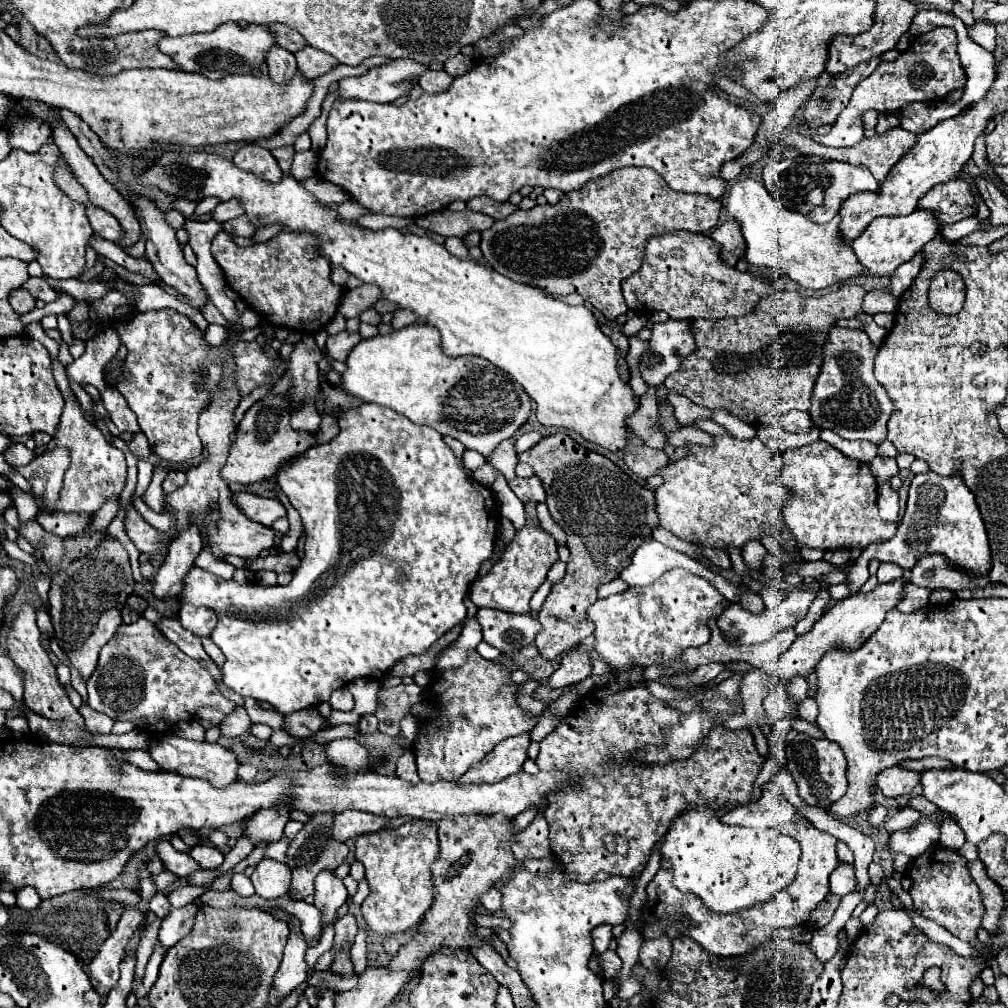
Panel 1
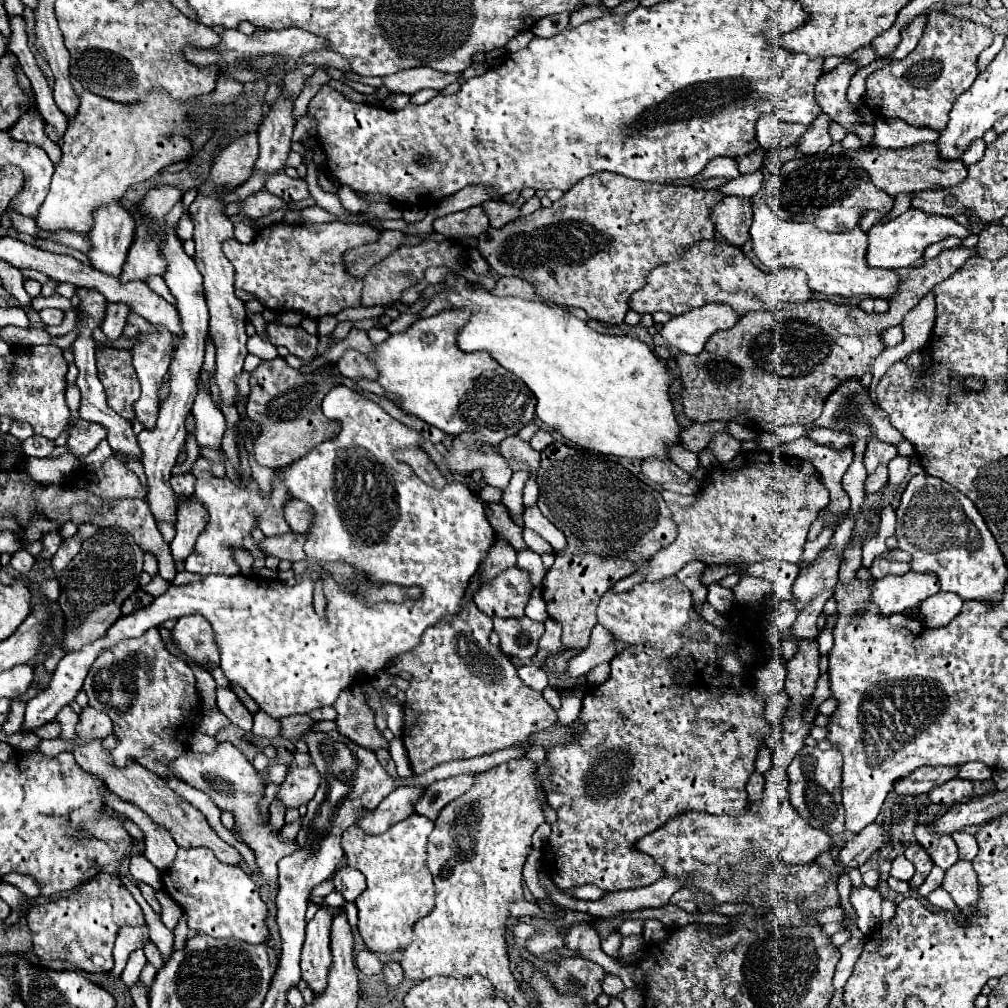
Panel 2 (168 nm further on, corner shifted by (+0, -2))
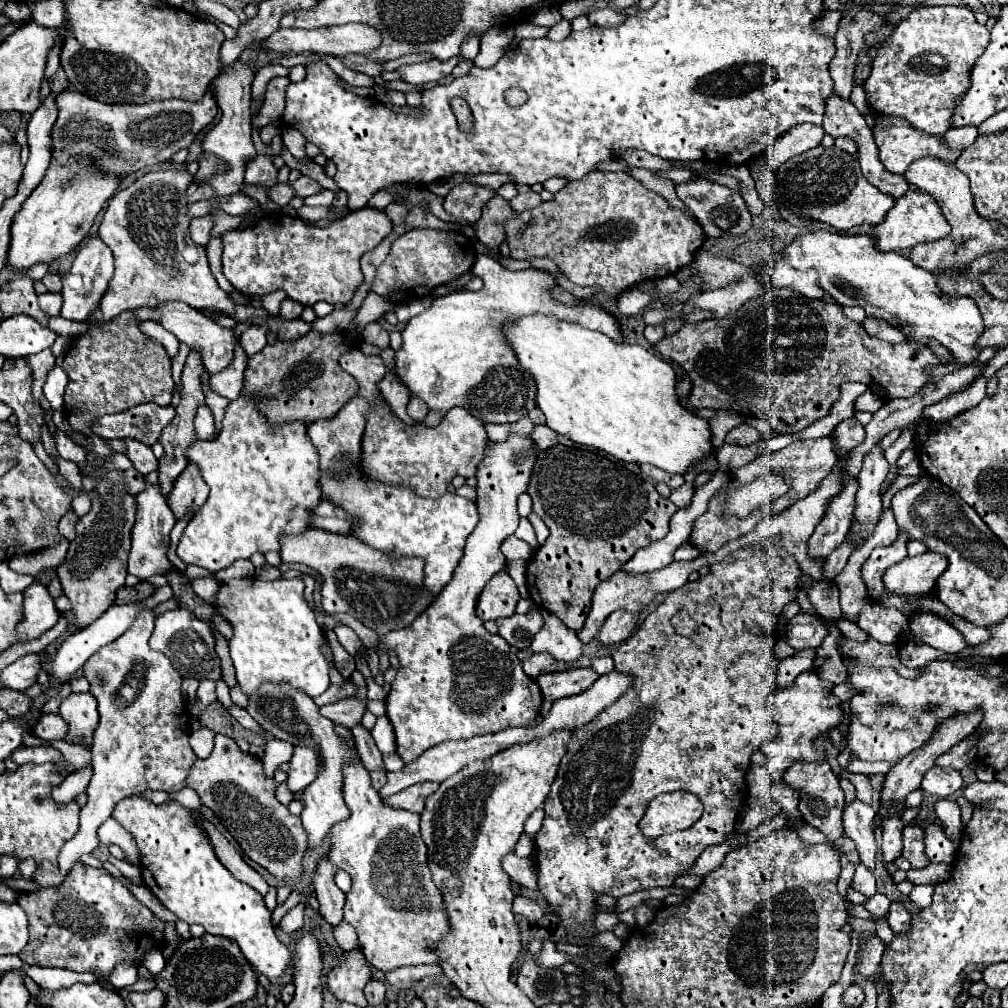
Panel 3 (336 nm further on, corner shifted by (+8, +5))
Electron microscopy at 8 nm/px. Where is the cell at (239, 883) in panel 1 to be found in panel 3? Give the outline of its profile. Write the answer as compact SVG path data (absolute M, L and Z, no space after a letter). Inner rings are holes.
M142 796L122 800L112 812L112 816L132 832L142 856L142 880L158 900L180 920L200 924L208 934L236 940L256 972L264 974L270 982L276 982L290 964L292 952L276 938L270 920L272 912L264 906L264 898L258 896L252 886L236 880L218 862L206 834L194 824L194 814L194 810L188 810L174 800L156 806Z

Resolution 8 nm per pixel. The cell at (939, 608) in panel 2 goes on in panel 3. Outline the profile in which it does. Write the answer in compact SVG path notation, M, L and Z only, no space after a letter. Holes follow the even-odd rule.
M920 612L910 620L910 630L916 634L922 642L926 642L932 648L938 648L946 654L956 654L966 648L964 636L948 624L944 618L940 618L934 612Z

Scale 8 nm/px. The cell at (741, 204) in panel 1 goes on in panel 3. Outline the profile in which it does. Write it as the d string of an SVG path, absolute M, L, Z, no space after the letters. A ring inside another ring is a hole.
M826 230L808 232L802 236L796 236L790 244L786 244L786 248L782 252L762 254L762 256L774 258L774 260L778 260L778 258L786 260L798 270L812 270L814 268L820 274L818 276L820 288L826 294L830 294L840 306L862 306L866 312L870 312L868 316L878 316L878 318L888 320L888 324L898 326L908 340L916 340L920 344L926 344L930 338L934 338L936 342L940 342L942 346L952 350L956 362L970 364L978 356L978 350L974 348L974 344L976 344L976 338L982 334L982 316L980 316L974 300L968 300L966 296L964 298L950 298L950 296L942 294L942 290L938 288L936 276L922 270L920 266L914 266L908 258L904 258L896 252L880 252L878 248L874 248L874 242L866 234L842 236L842 234L832 234Z

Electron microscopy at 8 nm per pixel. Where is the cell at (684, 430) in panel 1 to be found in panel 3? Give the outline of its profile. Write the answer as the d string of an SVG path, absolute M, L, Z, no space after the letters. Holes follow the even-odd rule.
M740 424L740 428L732 428L728 434L726 434L726 444L738 444L738 446L748 446L756 440L760 440L762 436L750 428L748 424Z

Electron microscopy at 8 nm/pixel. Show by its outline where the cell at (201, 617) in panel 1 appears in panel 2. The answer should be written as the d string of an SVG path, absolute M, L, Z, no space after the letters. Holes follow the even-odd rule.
M186 615L178 619L172 629L172 641L186 657L190 657L204 671L220 665L220 651L214 643L214 629L202 615Z

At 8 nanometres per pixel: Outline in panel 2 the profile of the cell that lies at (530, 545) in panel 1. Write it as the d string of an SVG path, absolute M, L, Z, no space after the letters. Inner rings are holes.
M510 567L488 585L482 585L474 595L474 603L488 617L522 617L532 589L528 575L518 567Z

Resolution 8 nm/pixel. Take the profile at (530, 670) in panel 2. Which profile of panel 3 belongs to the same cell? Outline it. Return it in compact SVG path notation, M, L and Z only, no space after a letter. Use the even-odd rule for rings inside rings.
M542 652L542 654L532 654L532 656L530 656L528 660L524 660L522 664L524 664L524 672L526 672L530 678L538 678L538 674L540 674L544 668L548 668L552 662L554 662L554 658L552 658L550 654Z

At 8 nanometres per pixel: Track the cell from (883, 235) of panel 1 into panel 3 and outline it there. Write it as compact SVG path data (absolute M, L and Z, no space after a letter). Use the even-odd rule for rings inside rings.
M908 190L904 196L900 196L894 202L894 206L888 210L884 220L874 226L872 240L874 240L876 248L882 252L900 252L906 248L914 248L920 242L944 238L948 234L950 234L950 224L942 216L942 210L938 208L938 204L926 192Z

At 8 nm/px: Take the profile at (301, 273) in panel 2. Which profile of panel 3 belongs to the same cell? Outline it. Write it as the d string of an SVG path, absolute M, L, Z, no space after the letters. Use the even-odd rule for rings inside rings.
M376 208L348 212L326 228L318 228L286 214L266 214L256 226L238 228L222 236L222 270L226 278L230 272L228 280L246 296L284 290L288 298L304 306L314 306L320 300L328 304L348 304L354 290L364 282L360 256L376 248L390 232L392 222Z

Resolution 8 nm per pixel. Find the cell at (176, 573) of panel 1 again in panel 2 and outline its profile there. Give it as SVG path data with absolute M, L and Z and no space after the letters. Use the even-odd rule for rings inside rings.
M188 497L184 503L178 505L178 519L176 519L176 537L170 543L174 559L186 559L190 551L194 551L194 543L198 535L204 531L208 523L208 511L198 499Z

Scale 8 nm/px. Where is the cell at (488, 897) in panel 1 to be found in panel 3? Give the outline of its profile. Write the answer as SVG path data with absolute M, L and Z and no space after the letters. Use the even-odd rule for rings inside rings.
M516 896L514 898L514 912L526 916L530 922L536 922L536 920L540 920L544 916L540 904L530 900L530 898L524 898L524 896Z

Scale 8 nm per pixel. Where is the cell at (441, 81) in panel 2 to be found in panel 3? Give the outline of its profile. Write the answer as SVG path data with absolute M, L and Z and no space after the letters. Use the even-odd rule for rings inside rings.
M462 56L454 58L454 60L440 60L432 59L426 62L414 62L414 64L404 64L398 68L398 74L401 75L402 80L414 84L422 85L428 82L438 82L442 78L452 74L452 68L462 60Z

